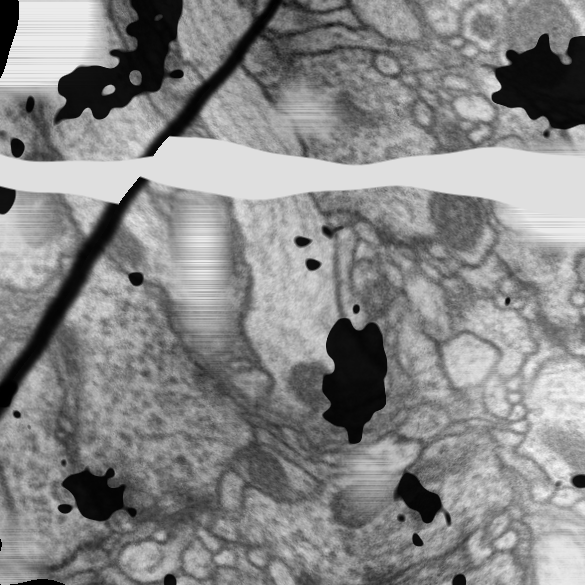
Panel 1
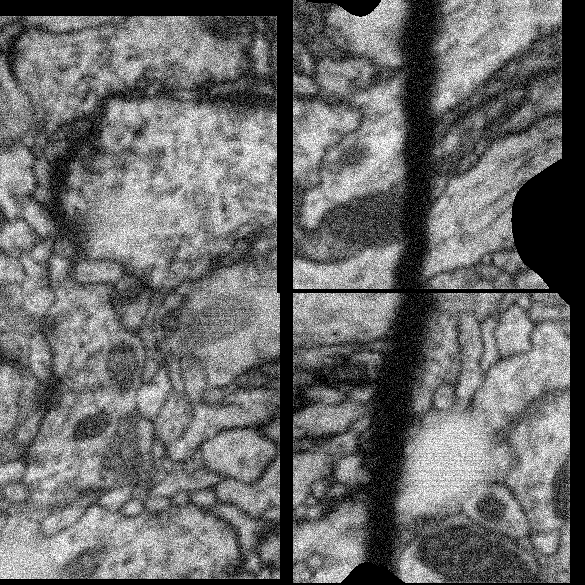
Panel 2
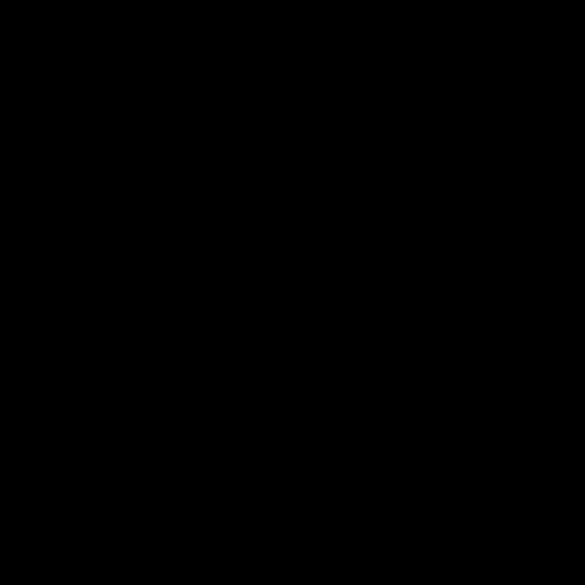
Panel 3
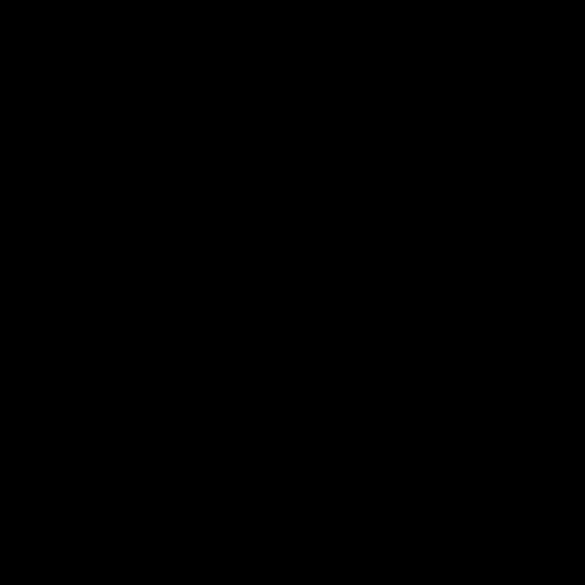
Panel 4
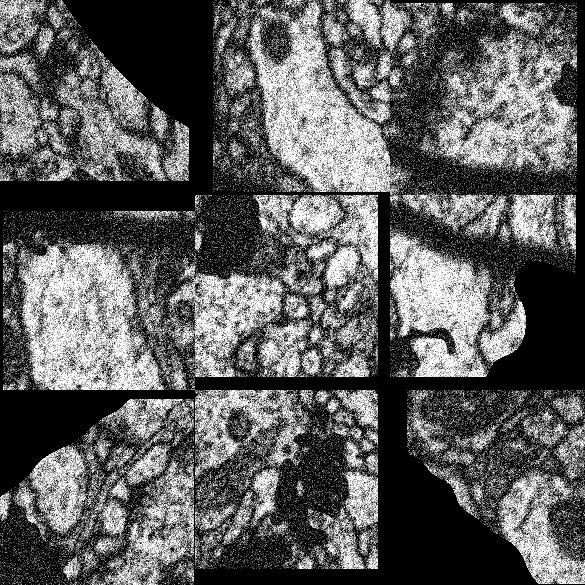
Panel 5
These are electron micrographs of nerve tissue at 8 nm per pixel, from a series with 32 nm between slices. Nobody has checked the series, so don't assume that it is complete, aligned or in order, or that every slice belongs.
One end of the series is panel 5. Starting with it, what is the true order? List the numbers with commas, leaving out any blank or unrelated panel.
5, 1, 2

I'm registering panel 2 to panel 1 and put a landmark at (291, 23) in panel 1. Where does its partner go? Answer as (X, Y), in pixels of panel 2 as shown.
(482, 310)

